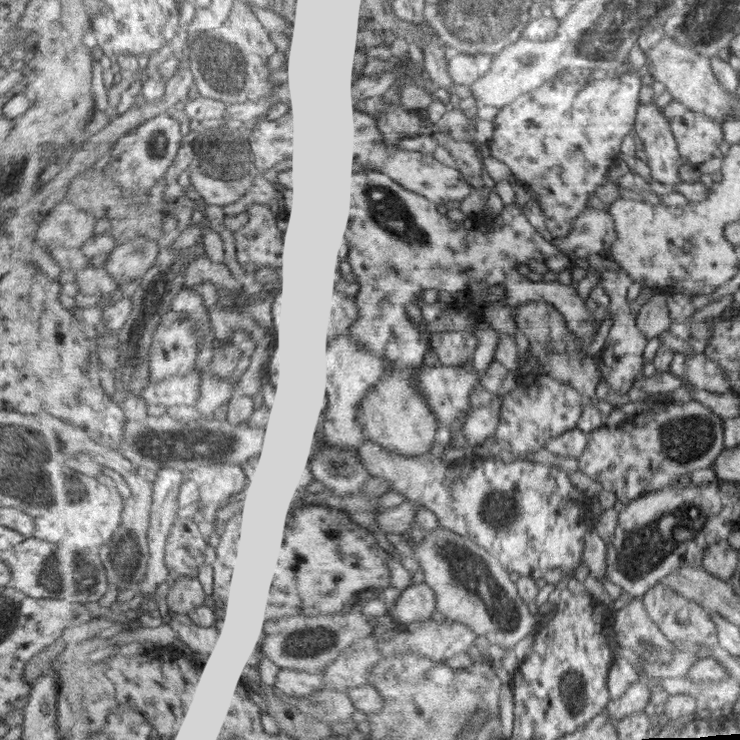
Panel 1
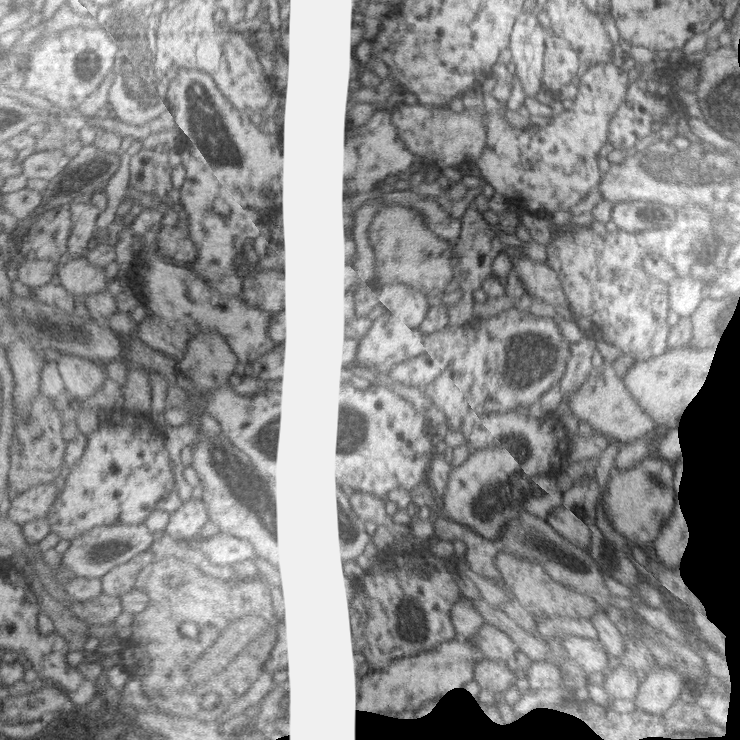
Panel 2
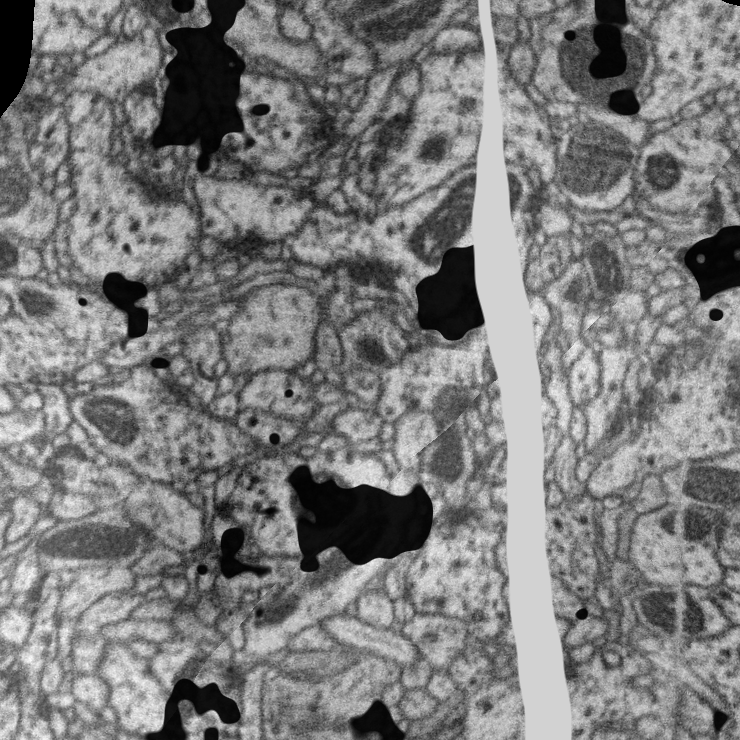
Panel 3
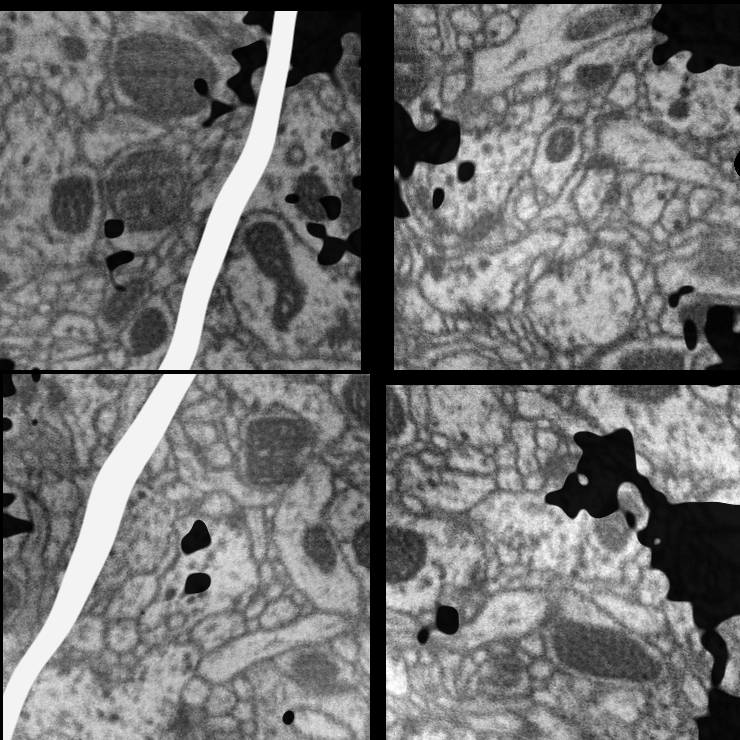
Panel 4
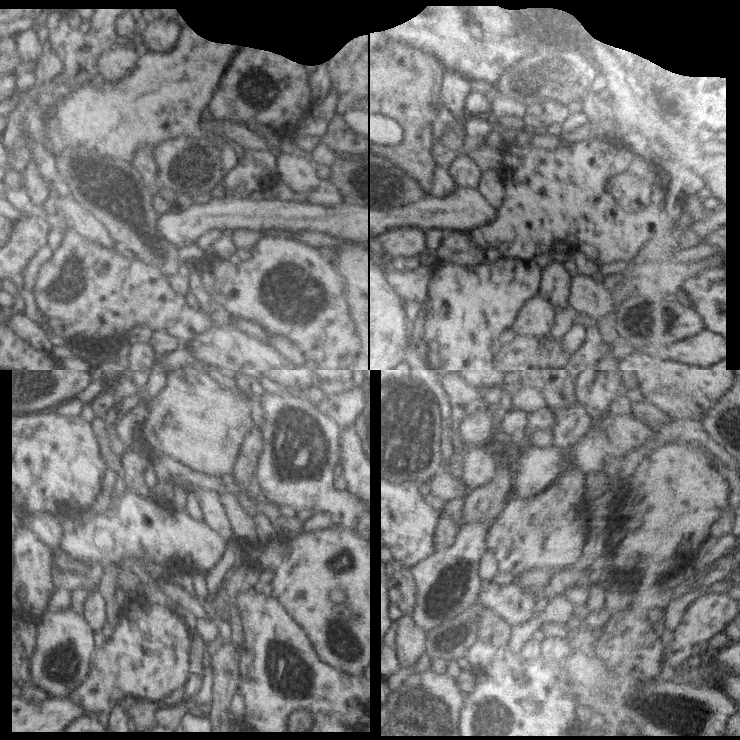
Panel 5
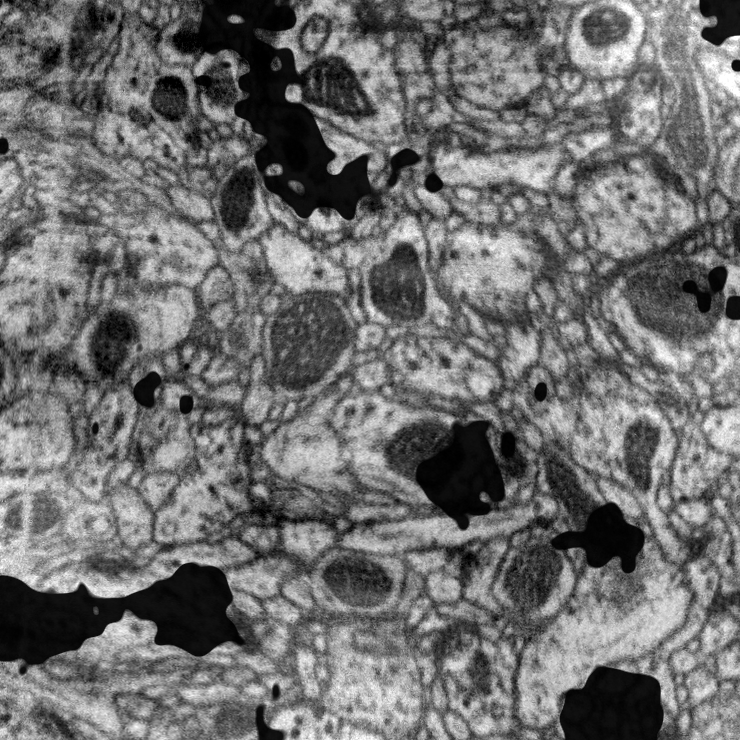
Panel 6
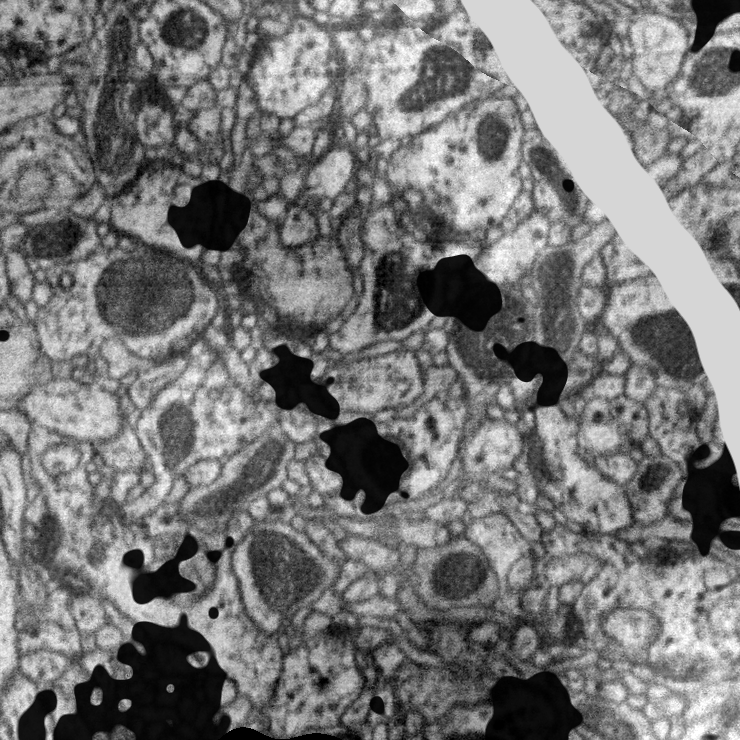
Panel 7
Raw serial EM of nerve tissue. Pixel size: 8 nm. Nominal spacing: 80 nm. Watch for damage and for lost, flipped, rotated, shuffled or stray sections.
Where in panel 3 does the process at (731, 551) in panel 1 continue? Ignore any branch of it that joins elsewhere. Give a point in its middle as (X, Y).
(68, 506)

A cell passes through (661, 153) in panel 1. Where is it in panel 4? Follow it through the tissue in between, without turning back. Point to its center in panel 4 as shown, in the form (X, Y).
(559, 155)

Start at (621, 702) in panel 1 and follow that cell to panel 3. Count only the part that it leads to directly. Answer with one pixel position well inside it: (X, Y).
(86, 646)

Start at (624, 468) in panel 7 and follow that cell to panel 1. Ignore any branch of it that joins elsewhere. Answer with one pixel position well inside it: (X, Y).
(189, 591)

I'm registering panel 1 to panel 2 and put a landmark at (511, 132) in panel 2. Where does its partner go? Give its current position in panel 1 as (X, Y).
(651, 215)

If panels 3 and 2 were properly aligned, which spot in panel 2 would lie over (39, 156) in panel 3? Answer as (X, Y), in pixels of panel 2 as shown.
(636, 130)

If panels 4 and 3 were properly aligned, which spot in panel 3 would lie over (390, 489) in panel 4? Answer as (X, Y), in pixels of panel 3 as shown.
(350, 435)

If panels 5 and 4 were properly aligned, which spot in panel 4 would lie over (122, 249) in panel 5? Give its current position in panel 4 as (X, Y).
(564, 578)

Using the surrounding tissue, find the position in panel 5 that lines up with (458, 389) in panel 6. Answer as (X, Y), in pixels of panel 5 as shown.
(249, 339)

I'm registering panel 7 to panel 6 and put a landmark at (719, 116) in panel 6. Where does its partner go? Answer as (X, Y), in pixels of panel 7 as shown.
(78, 125)

